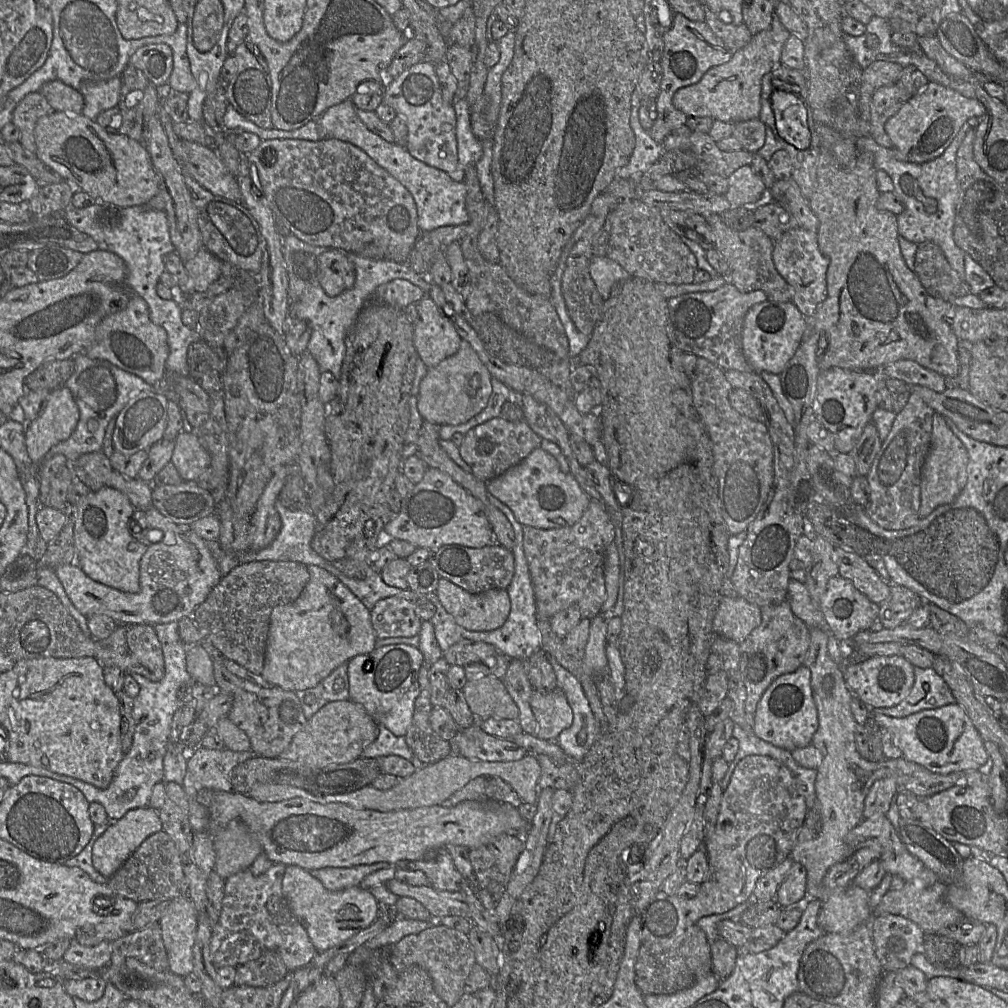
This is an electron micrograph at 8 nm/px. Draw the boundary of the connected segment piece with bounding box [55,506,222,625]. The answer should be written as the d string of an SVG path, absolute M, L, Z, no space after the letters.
M154 506L146 510L146 517L152 528L147 537L151 544L140 561L140 590L137 593L122 592L96 582L75 562L55 569L66 594L83 616L104 615L119 625L178 622L190 617L220 581L222 576L209 544L192 531L190 525L172 522Z

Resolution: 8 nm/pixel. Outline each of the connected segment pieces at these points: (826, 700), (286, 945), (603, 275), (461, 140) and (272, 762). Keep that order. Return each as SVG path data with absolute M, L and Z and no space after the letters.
M810 629L810 646L803 662L811 672L811 688L819 720L811 745L822 753L823 760L816 770L815 809L807 811L790 856L807 871L807 897L810 898L814 898L815 889L827 871L850 852L848 834L863 819L864 800L875 781L891 778L898 788L910 791L918 798L932 796L956 785L987 786L988 783L988 776L979 771L938 774L904 757L884 758L882 761L863 759L856 749L855 732L858 723L851 712L851 702L855 696L845 682L842 667L828 653L830 635L829 631Z
M274 863L261 875L253 875L245 869L225 880L222 909L209 945L216 968L237 967L259 958L267 950L277 951L289 972L313 961L318 951L304 926L291 912L282 892L285 870L284 864Z
M607 256L594 257L589 265L589 273L604 300L609 298L615 284L631 278L617 262Z
M466 97L453 104L456 114L458 162L465 170L475 165L483 155L482 142L473 134L470 121L470 104Z
M255 756L235 766L230 773L232 791L241 794L247 792L255 784L287 785L303 789L317 796L342 795L354 792L371 785L381 774L376 759L359 758L345 764L330 764L325 767L308 765L280 758L263 758Z

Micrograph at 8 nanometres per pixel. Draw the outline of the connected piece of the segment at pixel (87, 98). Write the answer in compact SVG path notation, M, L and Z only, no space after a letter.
M120 76L105 81L84 82L79 89L84 99L82 114L95 120L101 112L117 107L120 89Z

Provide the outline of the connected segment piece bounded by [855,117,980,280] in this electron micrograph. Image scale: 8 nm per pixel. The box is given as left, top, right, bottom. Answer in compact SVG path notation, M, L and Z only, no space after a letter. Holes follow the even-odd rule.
M979 117L970 118L961 127L957 135L951 141L945 151L935 159L924 163L914 163L897 159L891 148L879 145L869 134L859 137L855 143L860 150L869 151L874 156L874 167L876 170L884 170L892 179L894 192L901 198L905 208L897 215L897 226L899 235L907 240L919 244L931 241L937 244L944 253L951 267L965 280L964 255L965 252L955 242L953 229L955 222L956 205L959 197L959 182L957 178L957 150L968 131L975 129ZM919 188L924 198L933 198L937 201L936 211L929 213L923 203L913 195L913 190Z

